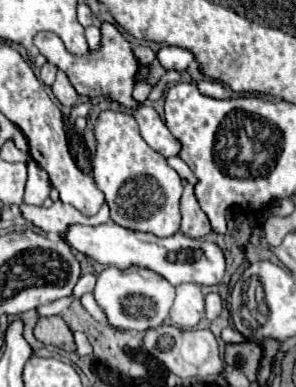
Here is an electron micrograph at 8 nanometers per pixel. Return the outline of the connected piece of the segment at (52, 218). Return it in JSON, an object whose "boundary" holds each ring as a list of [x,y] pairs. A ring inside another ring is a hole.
{"boundary":[[[61,201],[53,203],[49,209],[45,207],[35,207],[35,205],[19,205],[21,209],[21,215],[33,223],[35,227],[39,227],[41,231],[49,233],[63,233],[67,229],[67,225],[73,225],[77,223],[77,211],[73,205],[65,205]]]}

